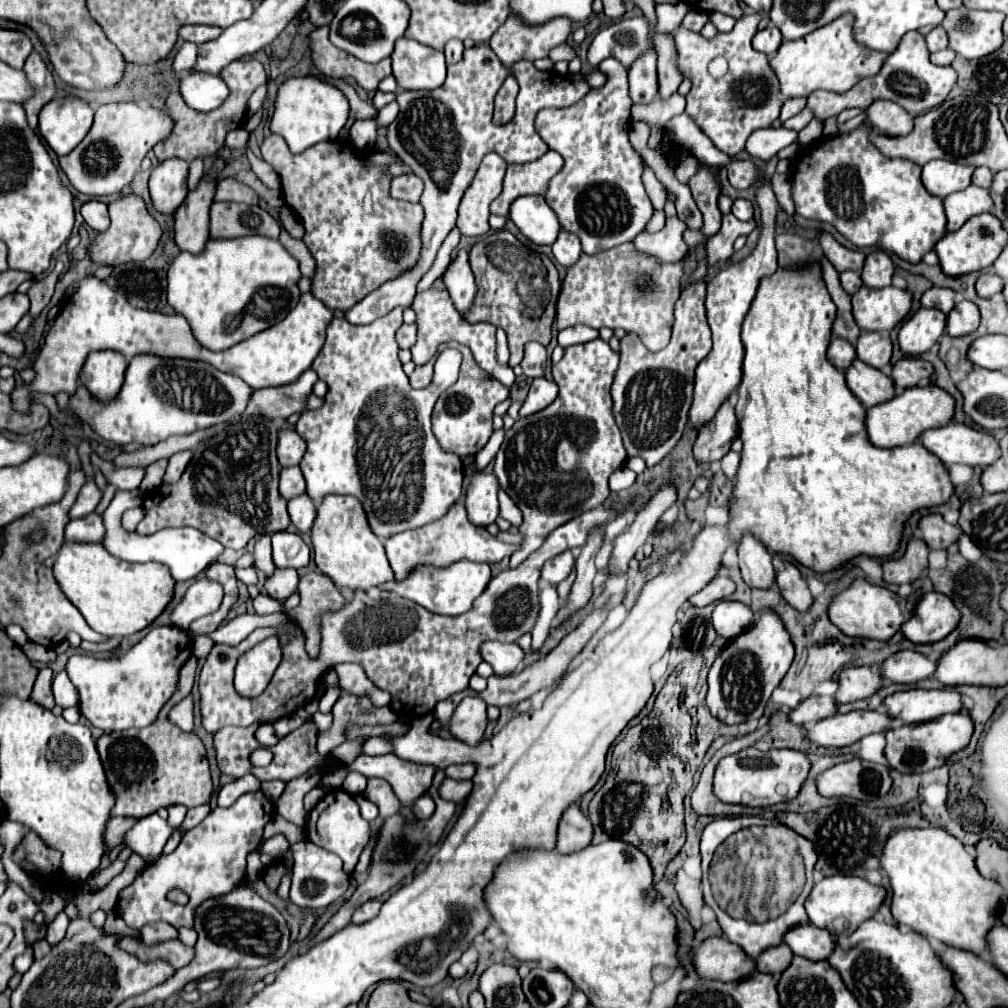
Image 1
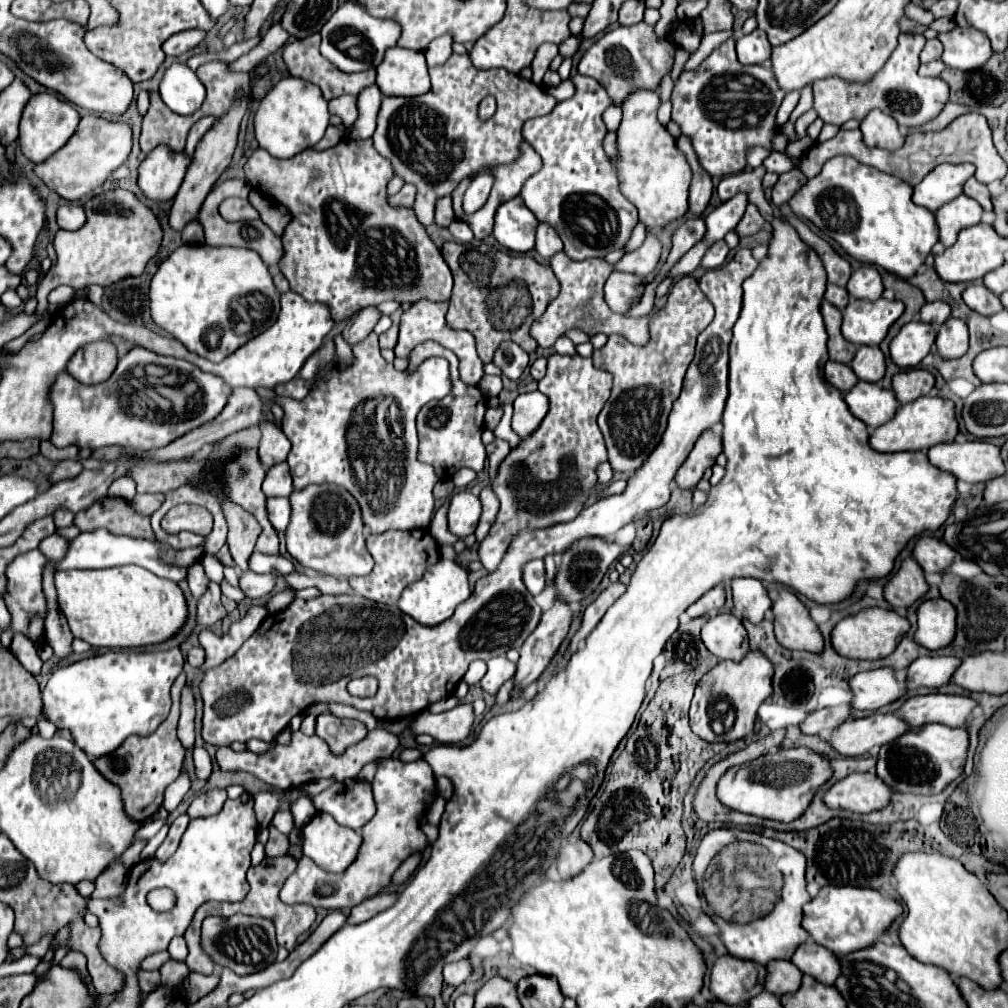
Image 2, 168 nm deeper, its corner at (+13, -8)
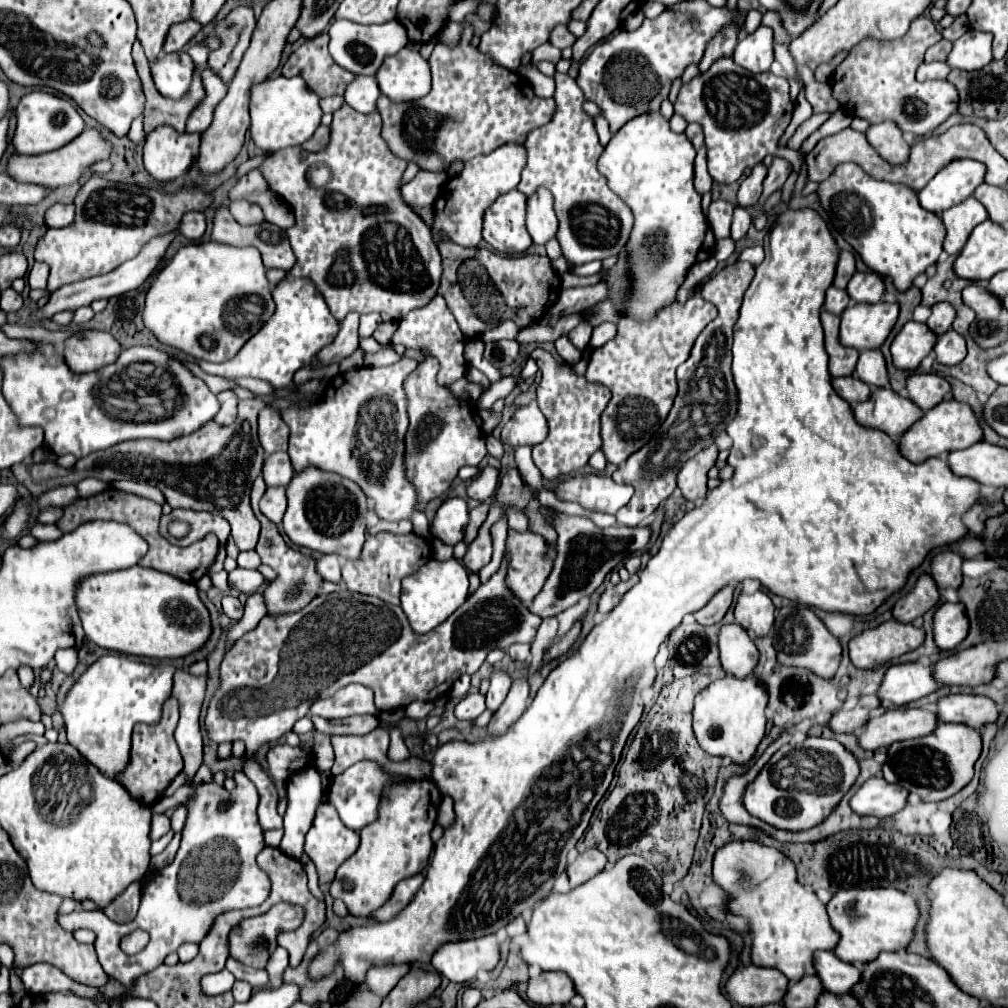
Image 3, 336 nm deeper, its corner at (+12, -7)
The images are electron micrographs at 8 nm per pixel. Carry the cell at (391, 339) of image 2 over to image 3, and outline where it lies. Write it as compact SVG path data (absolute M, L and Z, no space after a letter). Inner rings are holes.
M382 322L382 324L376 328L376 332L374 332L372 336L374 336L374 340L376 340L378 344L384 346L384 344L392 338L392 334L394 334L396 328L398 328L396 322Z

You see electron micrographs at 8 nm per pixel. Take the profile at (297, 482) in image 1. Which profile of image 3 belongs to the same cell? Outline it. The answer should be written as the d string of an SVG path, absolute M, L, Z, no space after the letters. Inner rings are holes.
M274 452L264 462L264 482L268 486L286 486L294 476L288 452Z

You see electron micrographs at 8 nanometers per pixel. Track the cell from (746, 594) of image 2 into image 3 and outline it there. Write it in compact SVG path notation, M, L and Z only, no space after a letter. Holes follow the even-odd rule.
M754 592L754 594L742 594L734 608L736 622L750 634L750 638L762 638L768 636L772 624L774 624L774 604L768 594Z

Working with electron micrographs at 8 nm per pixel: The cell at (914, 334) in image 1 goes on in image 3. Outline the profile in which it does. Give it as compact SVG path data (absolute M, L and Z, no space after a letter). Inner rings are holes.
M906 322L890 346L894 366L900 370L916 370L934 348L934 342L936 334L926 324Z

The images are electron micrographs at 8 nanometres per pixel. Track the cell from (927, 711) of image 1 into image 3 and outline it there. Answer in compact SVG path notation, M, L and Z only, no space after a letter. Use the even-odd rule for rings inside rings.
M946 696L938 702L938 718L940 722L958 722L968 724L972 728L982 728L986 724L994 724L1000 712L994 700L986 696Z

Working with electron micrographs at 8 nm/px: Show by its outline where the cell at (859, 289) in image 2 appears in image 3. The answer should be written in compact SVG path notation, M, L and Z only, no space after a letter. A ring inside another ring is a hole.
M856 272L846 288L854 302L880 302L884 294L884 282L876 272Z

